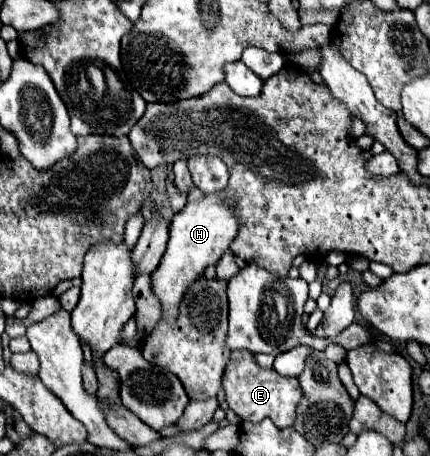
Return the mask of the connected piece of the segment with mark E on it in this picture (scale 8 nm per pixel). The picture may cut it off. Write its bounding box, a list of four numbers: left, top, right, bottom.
[223,351,301,429]

